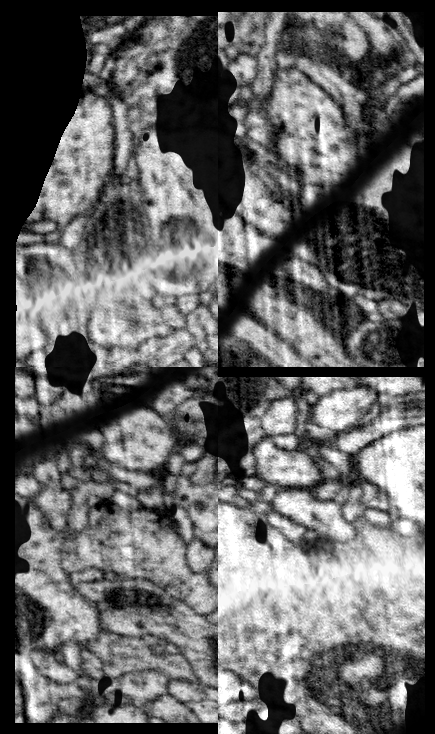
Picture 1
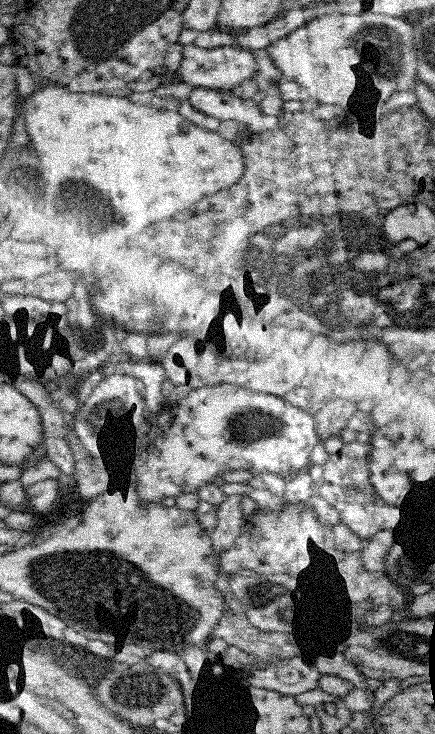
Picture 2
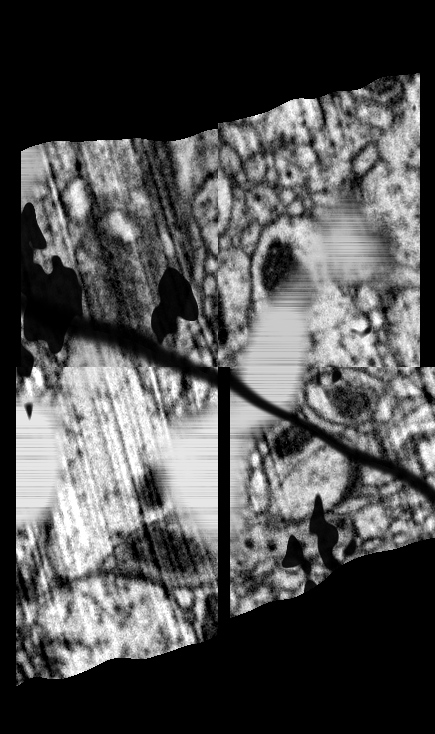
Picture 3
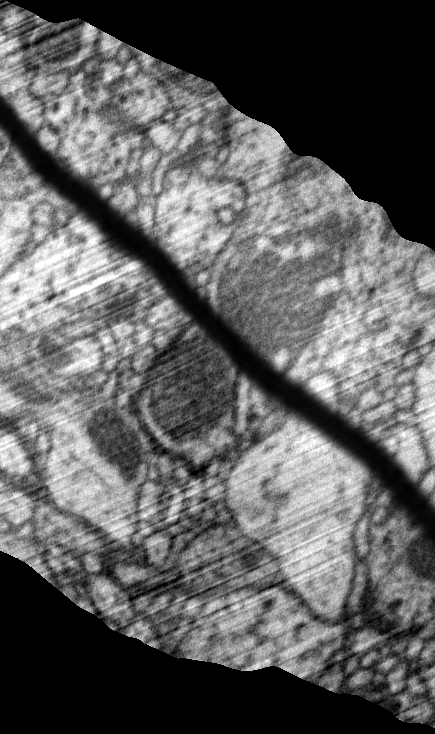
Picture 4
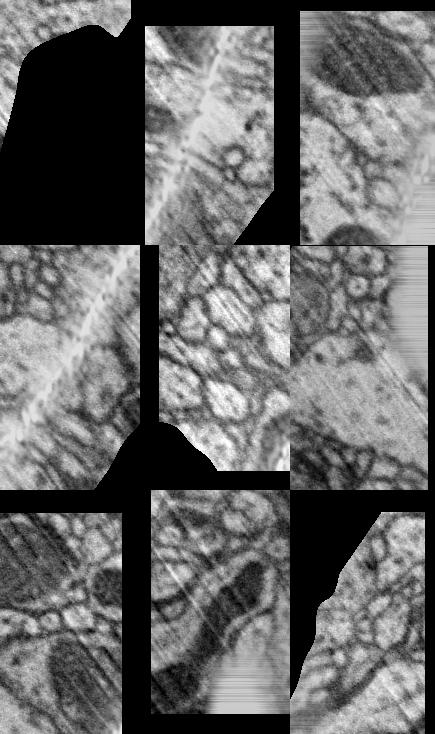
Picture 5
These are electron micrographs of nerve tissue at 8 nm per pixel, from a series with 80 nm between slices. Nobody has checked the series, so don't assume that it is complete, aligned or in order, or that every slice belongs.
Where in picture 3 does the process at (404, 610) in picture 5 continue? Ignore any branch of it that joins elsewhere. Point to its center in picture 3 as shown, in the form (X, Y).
(370, 523)

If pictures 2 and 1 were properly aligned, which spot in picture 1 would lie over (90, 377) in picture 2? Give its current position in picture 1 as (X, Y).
(391, 83)

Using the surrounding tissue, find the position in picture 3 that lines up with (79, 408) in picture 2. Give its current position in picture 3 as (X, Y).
(340, 431)

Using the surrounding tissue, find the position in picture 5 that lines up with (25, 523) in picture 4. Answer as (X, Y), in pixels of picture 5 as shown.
(367, 638)

